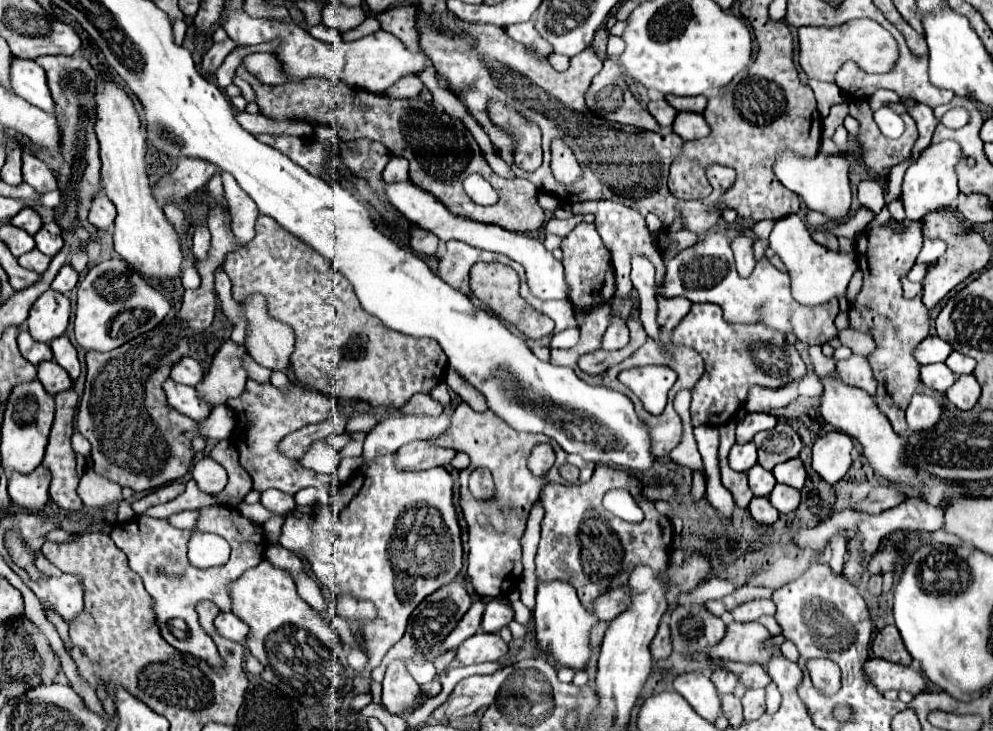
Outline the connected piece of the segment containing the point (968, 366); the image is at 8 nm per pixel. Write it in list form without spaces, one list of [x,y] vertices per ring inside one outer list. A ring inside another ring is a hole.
[[[951,352],[951,356],[945,360],[945,364],[957,376],[961,376],[961,374],[973,374],[973,370],[975,370],[975,360],[969,358],[969,356],[965,356],[965,354],[961,354],[961,352]]]

